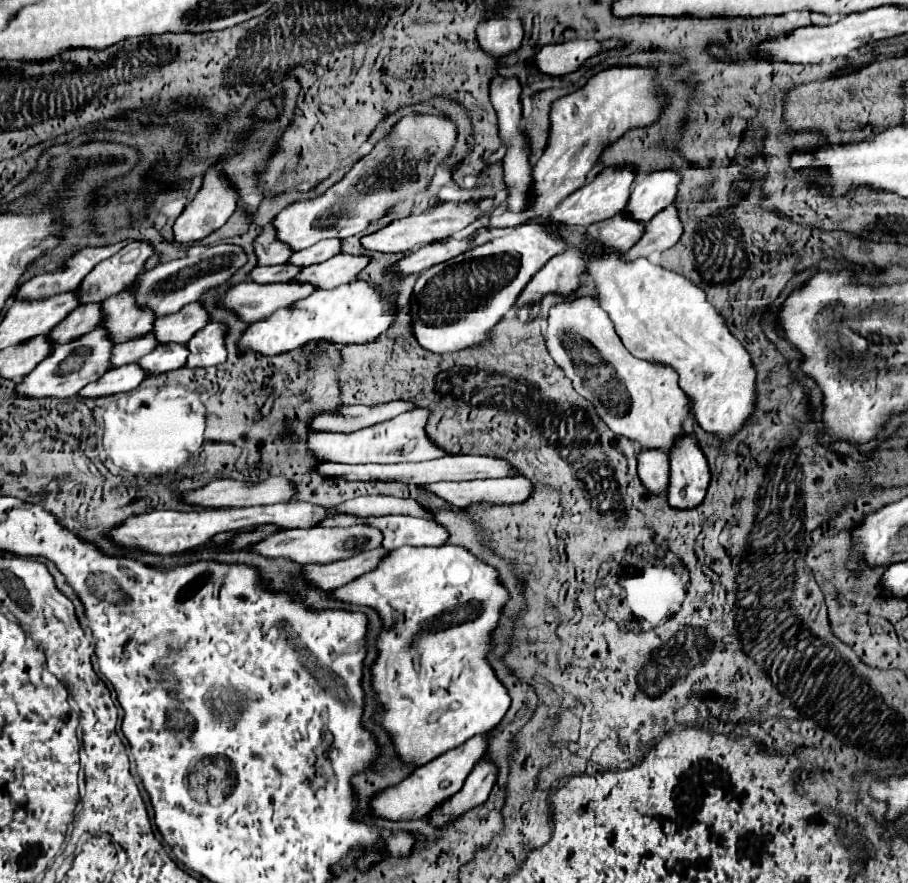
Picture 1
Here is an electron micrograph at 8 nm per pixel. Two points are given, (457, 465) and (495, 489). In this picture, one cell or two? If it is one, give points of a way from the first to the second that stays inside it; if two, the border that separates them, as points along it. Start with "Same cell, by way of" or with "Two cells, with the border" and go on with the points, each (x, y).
Two cells, with the border (425, 486), (429, 482), (435, 483), (442, 481), (469, 481), (493, 478), (499, 479), (504, 477), (515, 477), (521, 475)

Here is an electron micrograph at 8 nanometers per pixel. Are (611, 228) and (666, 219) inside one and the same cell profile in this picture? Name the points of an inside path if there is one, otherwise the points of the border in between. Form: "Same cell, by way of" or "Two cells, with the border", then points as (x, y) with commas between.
Two cells, with the border (626, 251), (633, 248), (643, 237), (647, 223)

